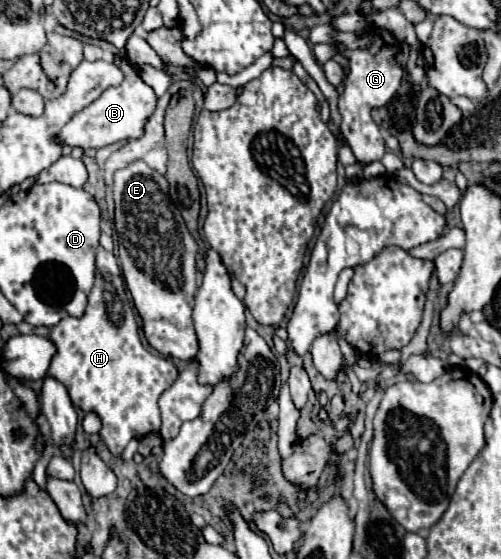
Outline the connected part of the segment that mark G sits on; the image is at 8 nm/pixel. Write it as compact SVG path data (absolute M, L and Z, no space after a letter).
M376 30L374 36L376 36L376 42L372 42L368 48L362 48L362 50L350 50L344 44L338 44L340 52L344 56L348 56L348 60L350 60L348 80L346 80L344 92L338 98L338 108L342 114L340 130L342 130L348 146L352 148L358 164L370 164L374 160L382 160L386 146L384 146L378 124L374 124L374 120L370 116L370 110L374 106L388 104L388 100L396 94L396 90L400 88L404 74L406 74L394 58L400 48L398 40L394 40L392 34L388 34L384 30Z

